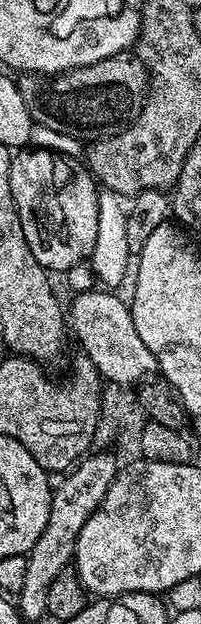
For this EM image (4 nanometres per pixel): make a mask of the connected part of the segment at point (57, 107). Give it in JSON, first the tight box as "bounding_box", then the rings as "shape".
{"bounding_box":[16,51,149,143],"shape":[[[126,51],[99,63],[50,77],[21,75],[16,82],[19,95],[23,95],[23,103],[27,103],[27,111],[36,124],[51,127],[51,131],[63,131],[63,135],[76,137],[82,143],[92,143],[103,137],[114,137],[132,125],[141,114],[149,75],[145,64],[132,52]]]}

